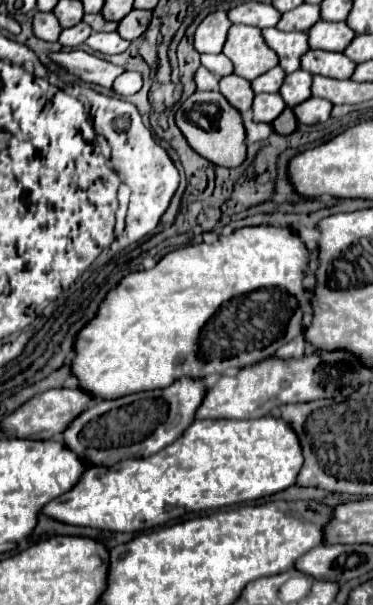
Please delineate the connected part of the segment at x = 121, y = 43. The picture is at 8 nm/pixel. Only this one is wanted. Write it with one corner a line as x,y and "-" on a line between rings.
93,32
87,40
85,46
93,52
101,52
101,54
119,54
123,50
127,50
129,42
119,38
117,32

